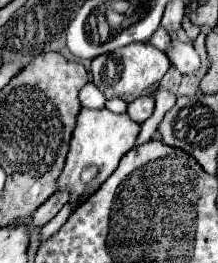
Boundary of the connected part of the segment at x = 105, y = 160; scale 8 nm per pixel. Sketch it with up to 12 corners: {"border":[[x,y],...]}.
{"border":[[81,109],[59,191],[93,195],[133,147],[127,113]]}

